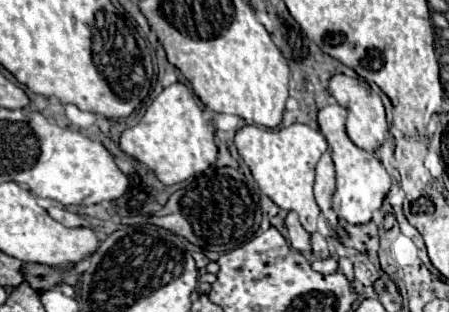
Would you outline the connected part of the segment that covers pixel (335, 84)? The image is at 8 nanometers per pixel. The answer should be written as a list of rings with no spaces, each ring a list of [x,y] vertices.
[[[337,73],[329,79],[329,93],[337,99],[339,105],[343,105],[349,111],[347,117],[347,135],[349,139],[373,153],[377,147],[381,147],[381,143],[385,141],[385,133],[387,133],[387,121],[385,121],[385,109],[381,103],[381,97],[369,87],[369,83],[360,77],[351,77],[343,73]]]

